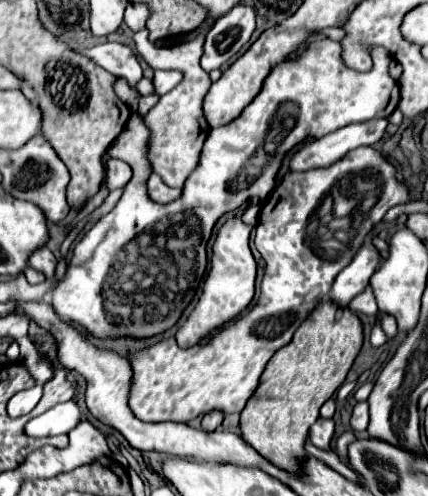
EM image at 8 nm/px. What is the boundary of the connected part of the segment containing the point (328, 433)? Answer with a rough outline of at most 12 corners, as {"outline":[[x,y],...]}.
{"outline":[[317,419],[309,431],[315,447],[329,451],[333,421]]}

